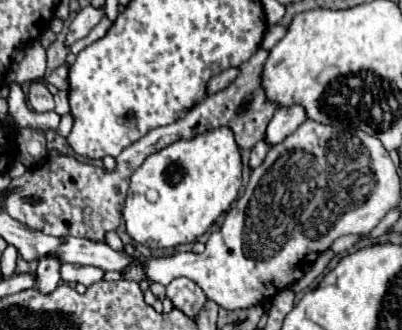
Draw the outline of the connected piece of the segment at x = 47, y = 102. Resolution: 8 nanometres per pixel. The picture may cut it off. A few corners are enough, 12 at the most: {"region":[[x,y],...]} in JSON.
{"region":[[30,82],[28,102],[36,112],[54,110],[44,82]]}

